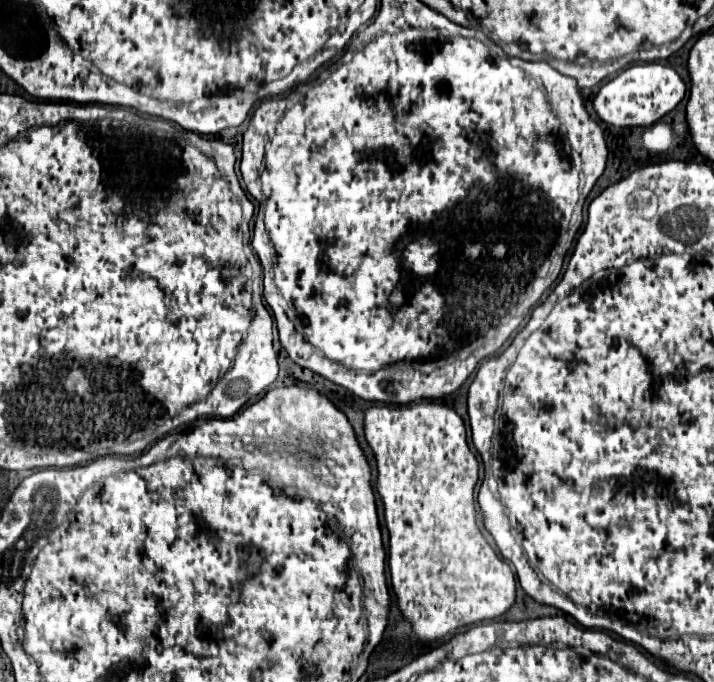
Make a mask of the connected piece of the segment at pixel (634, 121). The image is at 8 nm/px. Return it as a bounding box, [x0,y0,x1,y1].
[594,62,686,128]

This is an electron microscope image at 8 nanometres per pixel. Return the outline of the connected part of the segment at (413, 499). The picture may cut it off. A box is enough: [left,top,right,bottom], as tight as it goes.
[364,402,516,640]

